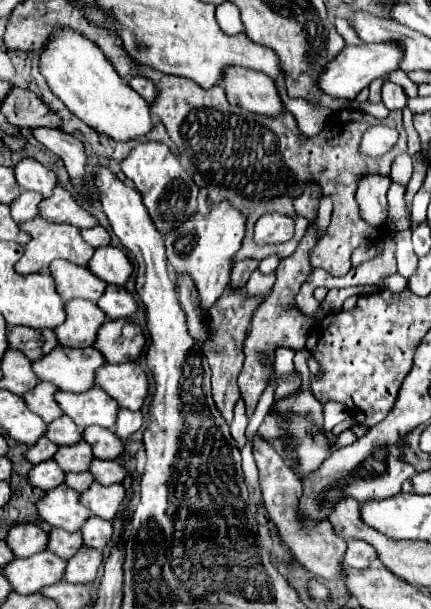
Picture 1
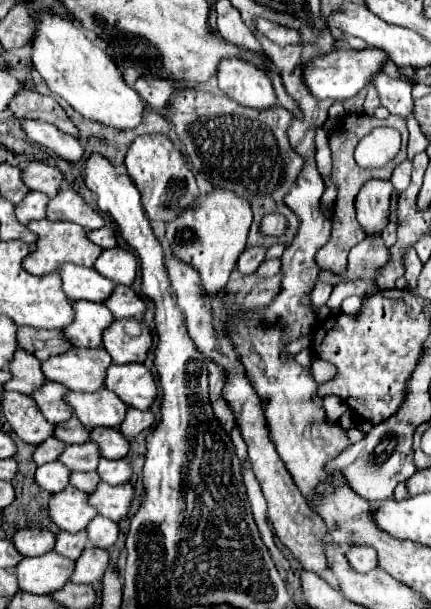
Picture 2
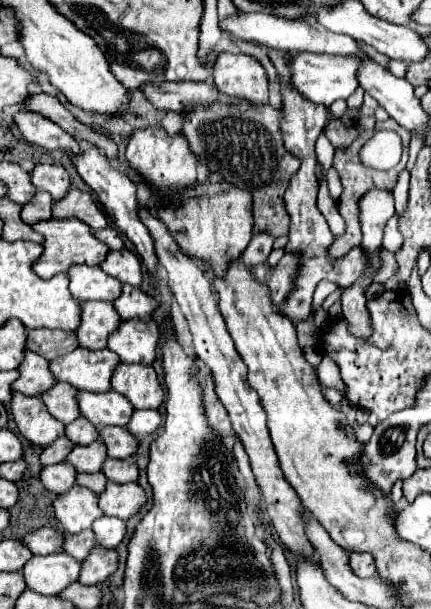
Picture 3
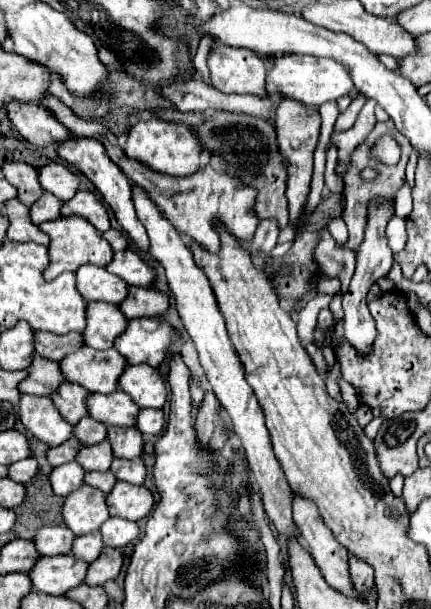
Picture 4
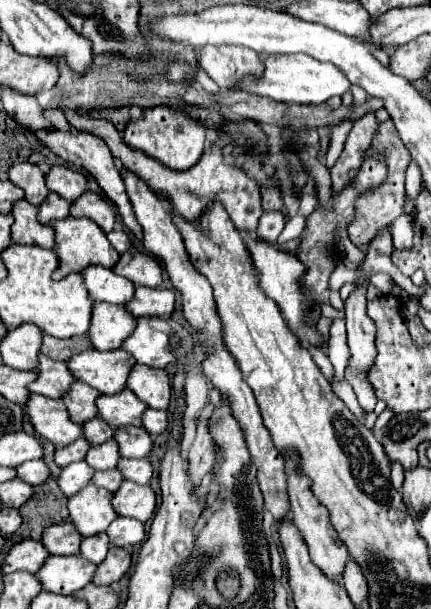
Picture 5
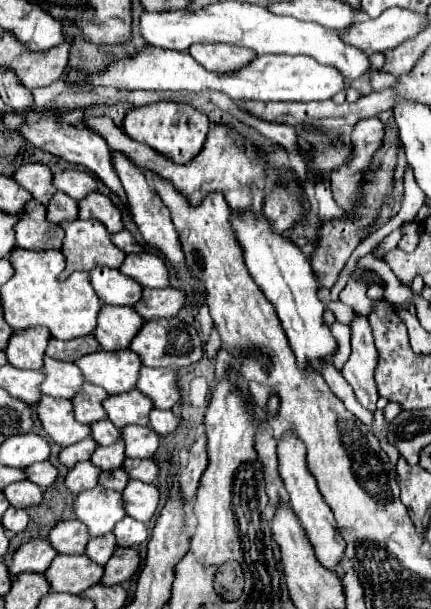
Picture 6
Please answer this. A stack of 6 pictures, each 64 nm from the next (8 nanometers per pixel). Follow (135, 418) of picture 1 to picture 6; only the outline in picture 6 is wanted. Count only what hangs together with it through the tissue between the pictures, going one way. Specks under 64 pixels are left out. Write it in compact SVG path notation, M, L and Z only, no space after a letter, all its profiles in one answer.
M152 410L150 412L150 426L158 436L166 436L176 430L178 416L172 410Z

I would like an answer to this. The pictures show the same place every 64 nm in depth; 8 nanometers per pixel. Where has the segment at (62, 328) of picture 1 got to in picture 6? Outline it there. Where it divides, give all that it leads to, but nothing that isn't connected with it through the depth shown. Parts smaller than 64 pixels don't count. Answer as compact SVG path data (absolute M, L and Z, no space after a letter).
M102 304L94 336L102 350L126 350L144 320L130 306Z

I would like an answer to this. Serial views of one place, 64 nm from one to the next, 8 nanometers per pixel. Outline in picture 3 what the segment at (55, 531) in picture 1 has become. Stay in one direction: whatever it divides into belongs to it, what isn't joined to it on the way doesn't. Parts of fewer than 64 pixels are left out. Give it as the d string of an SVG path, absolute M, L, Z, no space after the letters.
M84 530L80 534L64 534L62 552L70 554L82 562L88 556L92 546L94 546L94 534L92 534L92 530Z

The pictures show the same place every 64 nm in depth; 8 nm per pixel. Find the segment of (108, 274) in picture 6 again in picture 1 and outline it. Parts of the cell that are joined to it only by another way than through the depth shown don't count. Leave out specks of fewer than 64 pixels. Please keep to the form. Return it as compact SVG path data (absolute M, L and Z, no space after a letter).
M54 260L50 264L50 276L54 278L54 288L64 302L76 298L96 302L106 288L106 282L96 278L86 266L76 266L68 260Z

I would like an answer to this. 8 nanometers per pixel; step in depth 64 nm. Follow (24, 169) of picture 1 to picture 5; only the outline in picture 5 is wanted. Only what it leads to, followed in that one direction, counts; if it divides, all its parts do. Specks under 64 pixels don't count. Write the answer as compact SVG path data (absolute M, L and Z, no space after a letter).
M54 164L44 178L48 190L56 192L58 196L64 196L64 200L76 200L86 190L86 178L68 166Z

